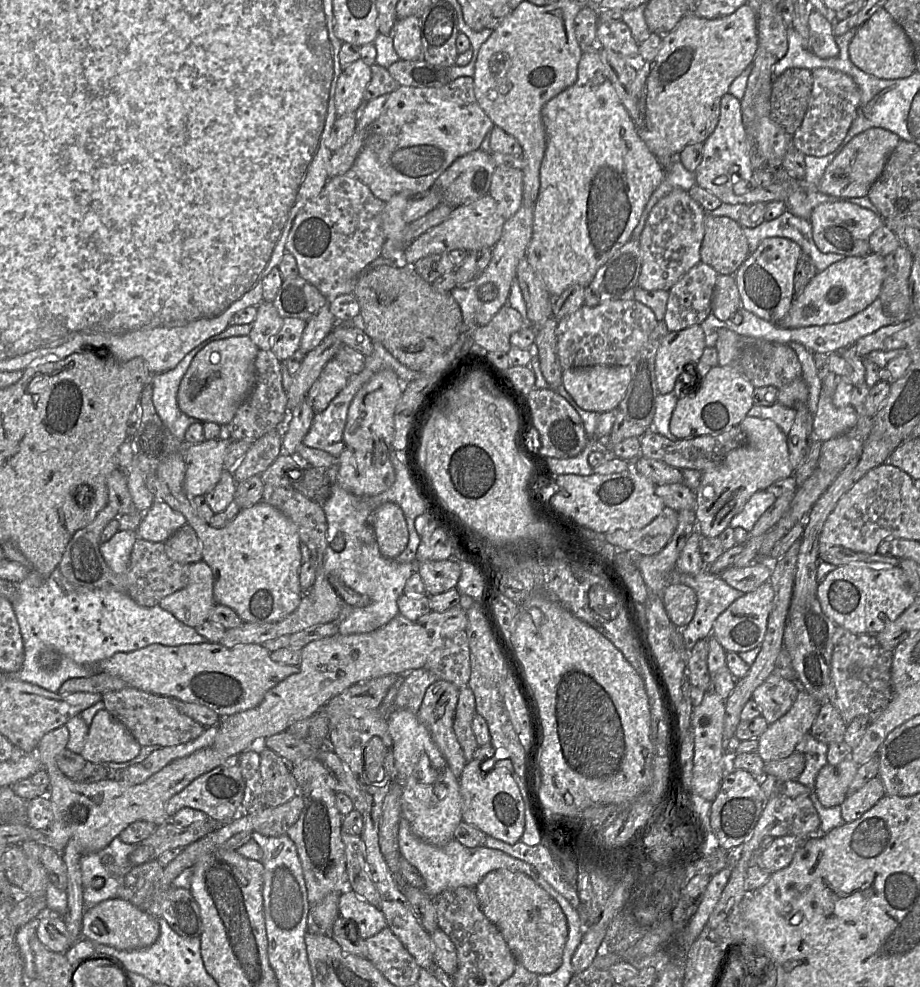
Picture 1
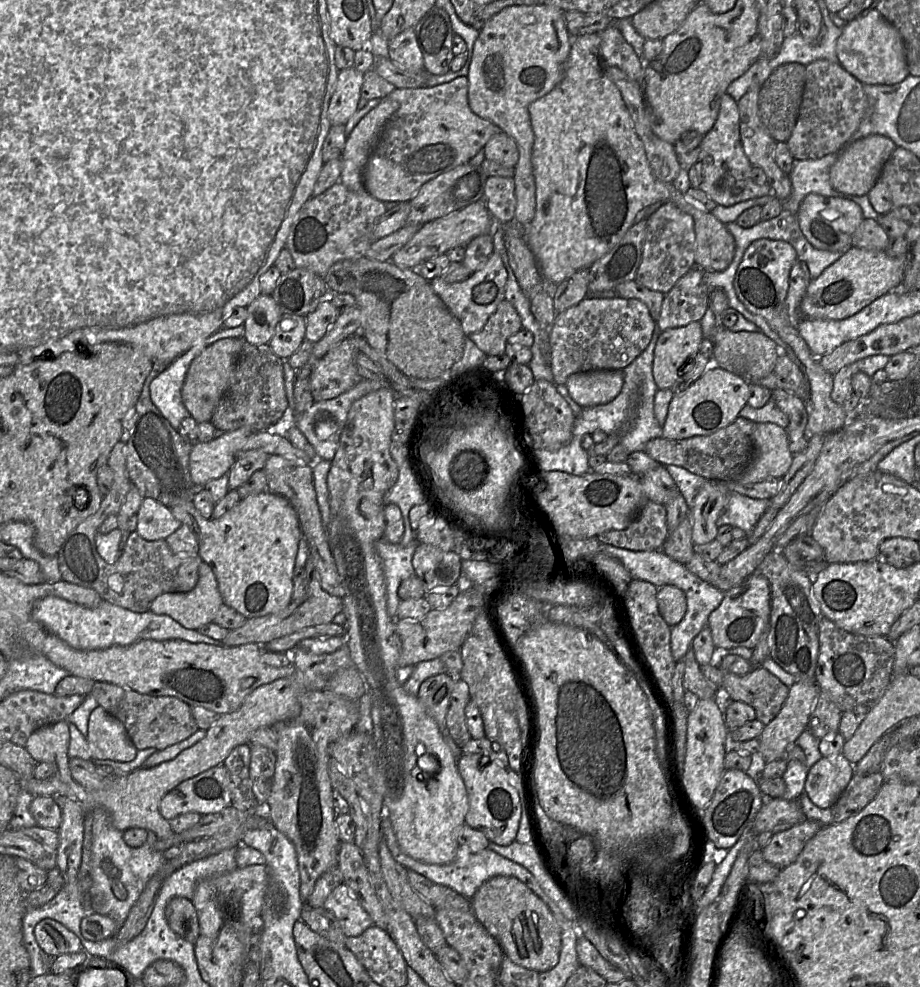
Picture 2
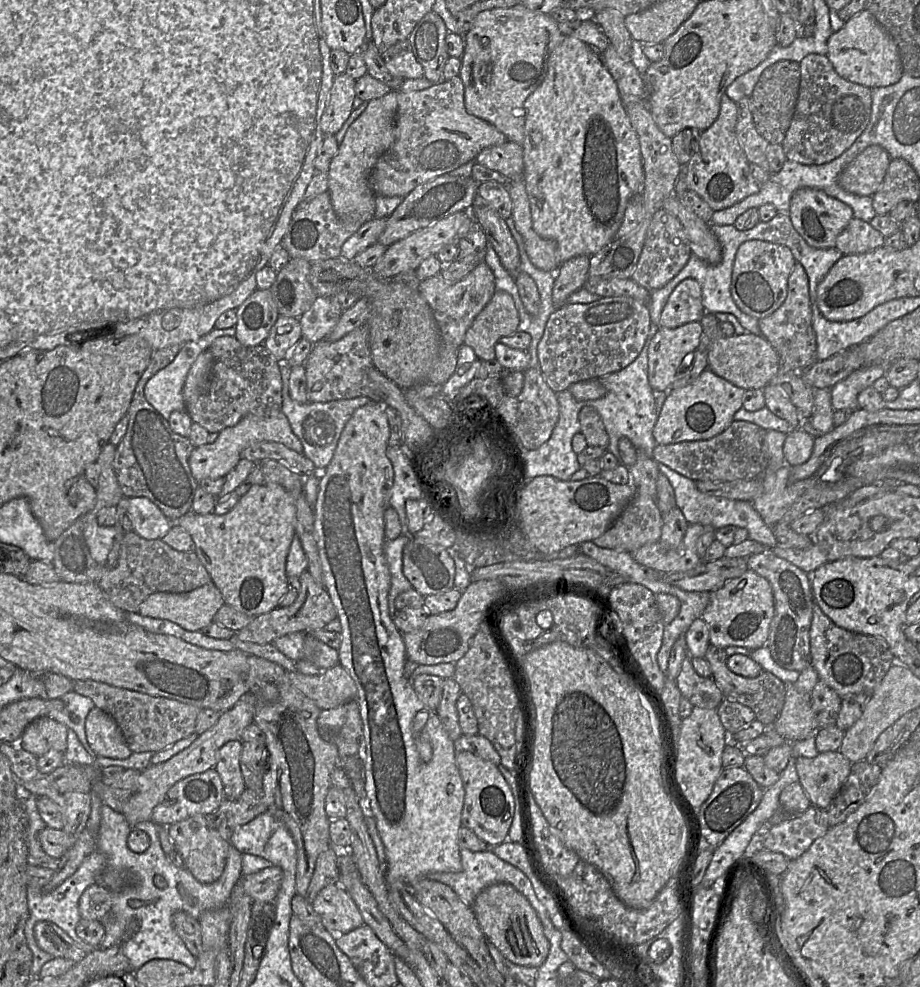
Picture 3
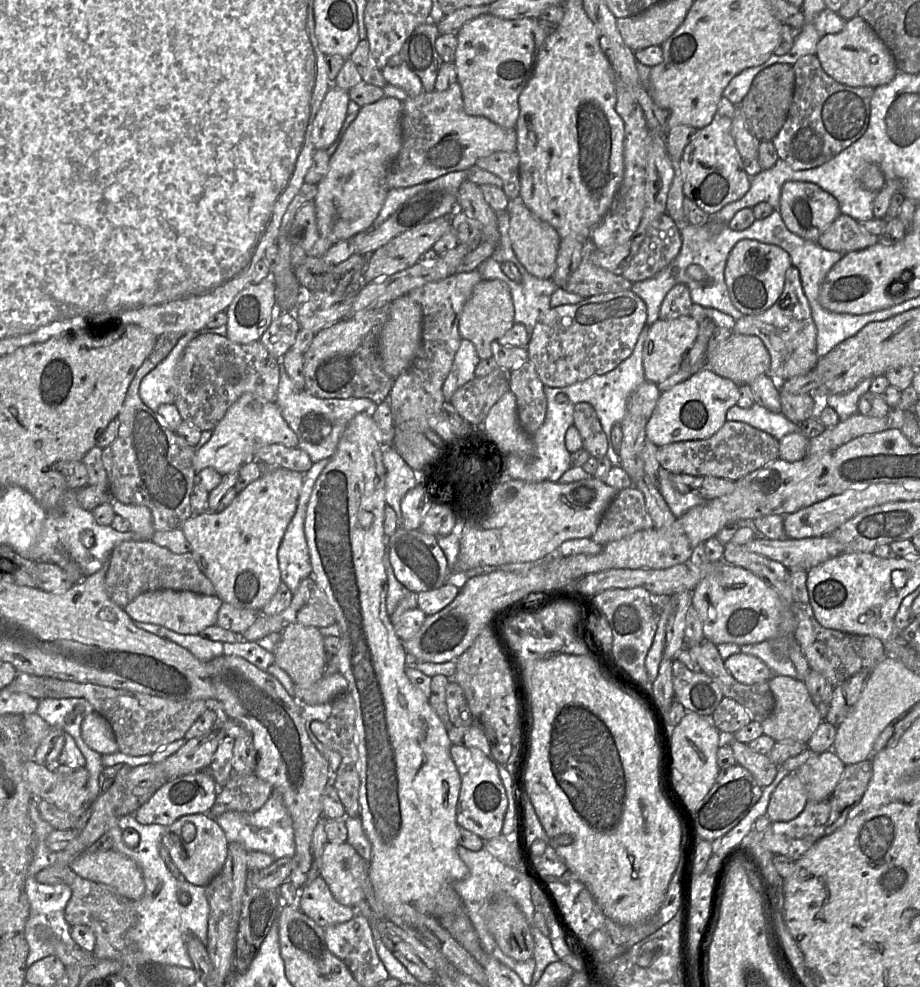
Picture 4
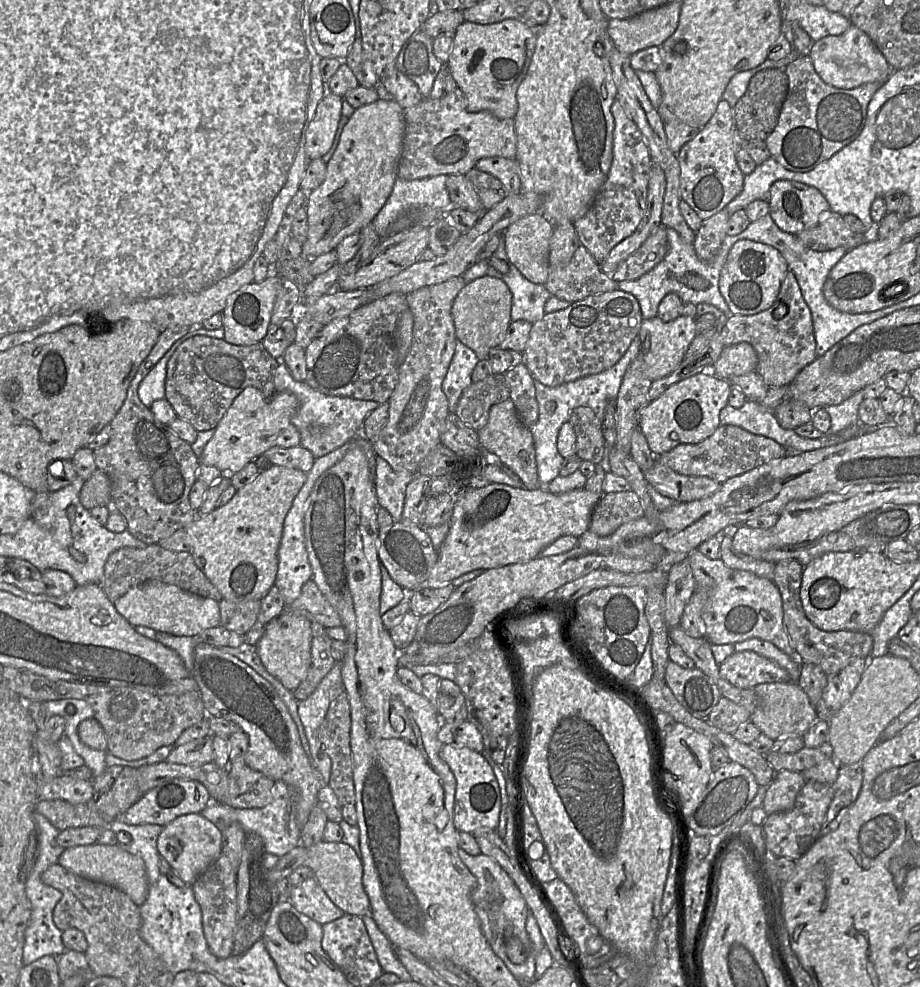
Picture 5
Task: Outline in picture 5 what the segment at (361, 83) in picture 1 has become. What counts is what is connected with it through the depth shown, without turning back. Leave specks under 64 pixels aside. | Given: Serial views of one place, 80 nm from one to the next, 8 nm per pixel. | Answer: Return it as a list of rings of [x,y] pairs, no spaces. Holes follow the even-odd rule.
[[[327,92],[319,102],[304,132],[304,150],[310,160],[322,158],[331,148],[342,116],[343,100]]]

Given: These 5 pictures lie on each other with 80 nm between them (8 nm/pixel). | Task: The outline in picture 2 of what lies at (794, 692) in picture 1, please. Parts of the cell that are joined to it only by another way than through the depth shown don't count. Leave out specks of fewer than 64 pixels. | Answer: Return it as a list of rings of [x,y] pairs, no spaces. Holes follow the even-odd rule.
[[[754,667],[743,676],[729,671],[722,671],[722,675],[724,697],[753,707],[756,719],[765,726],[778,715],[789,696],[790,688],[763,667]]]

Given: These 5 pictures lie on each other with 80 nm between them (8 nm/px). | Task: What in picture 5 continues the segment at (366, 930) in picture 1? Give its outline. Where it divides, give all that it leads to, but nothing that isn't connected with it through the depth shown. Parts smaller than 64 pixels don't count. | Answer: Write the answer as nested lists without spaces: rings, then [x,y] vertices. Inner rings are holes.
[[[314,876],[308,877],[300,885],[293,886],[288,897],[282,899],[290,901],[296,910],[318,922],[320,925],[334,921],[345,914],[330,900]]]

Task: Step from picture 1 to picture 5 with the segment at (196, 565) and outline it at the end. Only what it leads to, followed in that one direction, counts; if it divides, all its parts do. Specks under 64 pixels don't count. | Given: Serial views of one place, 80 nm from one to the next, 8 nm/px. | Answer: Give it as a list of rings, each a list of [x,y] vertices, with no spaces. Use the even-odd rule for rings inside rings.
[[[150,580],[130,589],[113,604],[133,627],[146,626],[177,636],[198,636],[207,628],[221,626],[218,601],[159,580]]]

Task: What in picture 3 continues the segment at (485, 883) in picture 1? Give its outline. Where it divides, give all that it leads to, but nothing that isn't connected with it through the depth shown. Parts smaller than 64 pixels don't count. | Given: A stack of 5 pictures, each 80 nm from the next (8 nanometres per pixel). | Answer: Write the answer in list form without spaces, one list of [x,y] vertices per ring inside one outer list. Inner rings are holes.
[[[498,883],[483,889],[472,909],[488,942],[509,961],[521,966],[540,967],[546,960],[550,943],[529,900],[512,885]]]

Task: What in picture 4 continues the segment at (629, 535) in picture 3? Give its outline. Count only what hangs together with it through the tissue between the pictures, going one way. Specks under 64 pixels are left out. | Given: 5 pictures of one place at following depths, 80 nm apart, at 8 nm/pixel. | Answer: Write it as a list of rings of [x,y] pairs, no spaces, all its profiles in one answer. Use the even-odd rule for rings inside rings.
[[[635,487],[620,490],[605,510],[597,530],[591,537],[605,545],[637,531],[653,528],[643,494]]]

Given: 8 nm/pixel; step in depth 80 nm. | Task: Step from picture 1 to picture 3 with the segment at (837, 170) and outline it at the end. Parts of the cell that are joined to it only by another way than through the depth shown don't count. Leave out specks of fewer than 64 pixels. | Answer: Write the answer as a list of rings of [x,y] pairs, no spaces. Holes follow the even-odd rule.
[[[871,145],[841,171],[839,185],[853,194],[873,196],[884,181],[891,159],[883,147]]]

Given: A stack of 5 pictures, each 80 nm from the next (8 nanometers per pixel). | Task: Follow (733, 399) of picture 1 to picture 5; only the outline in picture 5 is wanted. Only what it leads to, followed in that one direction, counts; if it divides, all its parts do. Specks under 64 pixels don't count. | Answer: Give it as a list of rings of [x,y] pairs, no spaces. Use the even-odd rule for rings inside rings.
[[[701,372],[670,386],[641,412],[639,429],[649,448],[662,455],[681,444],[697,444],[711,436],[720,426],[720,411],[728,405],[732,385],[711,372]]]

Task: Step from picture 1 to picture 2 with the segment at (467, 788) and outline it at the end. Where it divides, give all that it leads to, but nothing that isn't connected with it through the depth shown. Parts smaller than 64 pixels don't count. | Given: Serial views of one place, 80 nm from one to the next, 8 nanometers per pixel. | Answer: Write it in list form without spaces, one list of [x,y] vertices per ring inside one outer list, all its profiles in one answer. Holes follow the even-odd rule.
[[[462,754],[457,760],[457,768],[468,794],[465,824],[483,832],[489,842],[510,845],[519,828],[522,802],[517,790],[509,783],[506,768],[476,754]]]

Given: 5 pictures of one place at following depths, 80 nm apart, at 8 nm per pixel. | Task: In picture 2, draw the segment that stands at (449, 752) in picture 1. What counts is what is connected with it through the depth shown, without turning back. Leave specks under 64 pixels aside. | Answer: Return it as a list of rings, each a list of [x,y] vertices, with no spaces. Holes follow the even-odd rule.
[[[441,673],[424,680],[418,691],[417,697],[423,704],[426,712],[438,725],[446,743],[456,757],[456,760],[463,754],[461,748],[448,734],[446,727],[446,715],[448,712],[451,692],[455,679],[448,673]]]

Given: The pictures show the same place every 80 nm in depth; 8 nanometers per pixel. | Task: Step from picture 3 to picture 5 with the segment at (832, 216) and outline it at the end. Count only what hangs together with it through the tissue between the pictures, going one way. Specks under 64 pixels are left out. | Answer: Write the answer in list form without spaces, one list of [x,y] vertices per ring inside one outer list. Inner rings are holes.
[[[778,180],[770,188],[769,215],[784,232],[797,235],[815,227],[830,205],[815,187],[792,180]]]

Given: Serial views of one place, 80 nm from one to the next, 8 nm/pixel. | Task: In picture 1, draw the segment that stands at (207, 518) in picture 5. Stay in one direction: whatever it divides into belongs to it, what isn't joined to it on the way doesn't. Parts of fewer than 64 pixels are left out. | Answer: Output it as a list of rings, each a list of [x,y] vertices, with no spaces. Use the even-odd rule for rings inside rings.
[[[183,449],[170,454],[160,463],[153,476],[153,492],[155,500],[163,500],[172,509],[182,513],[187,523],[196,531],[203,545],[202,559],[213,571],[213,596],[216,604],[232,608],[244,622],[277,622],[293,612],[304,595],[299,582],[302,559],[300,536],[296,525],[280,510],[261,500],[250,507],[242,508],[226,526],[215,528],[198,515],[192,498],[188,498],[183,488],[185,473],[186,461]]]

